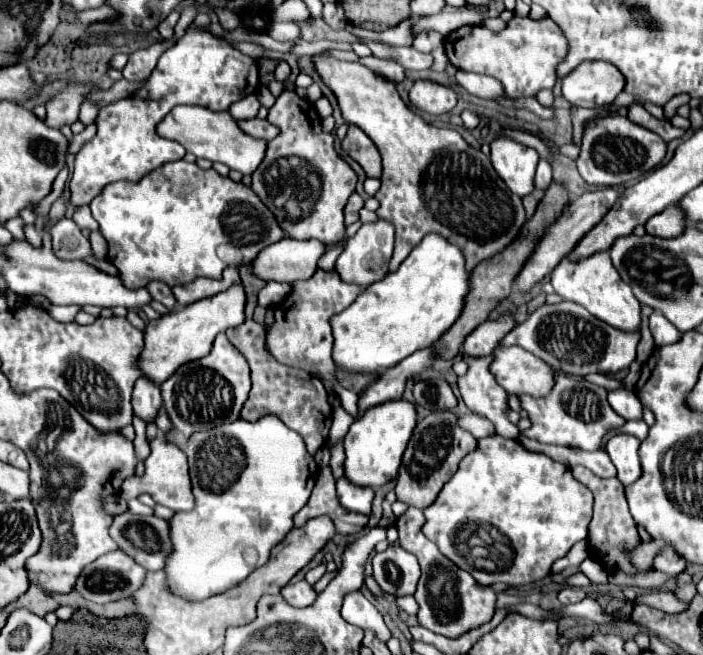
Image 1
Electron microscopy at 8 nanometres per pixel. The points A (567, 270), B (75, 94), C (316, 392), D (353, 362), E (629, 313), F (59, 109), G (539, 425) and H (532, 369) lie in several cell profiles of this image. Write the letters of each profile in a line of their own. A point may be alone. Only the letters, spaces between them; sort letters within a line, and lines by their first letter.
A E
B F
C
D
G
H

